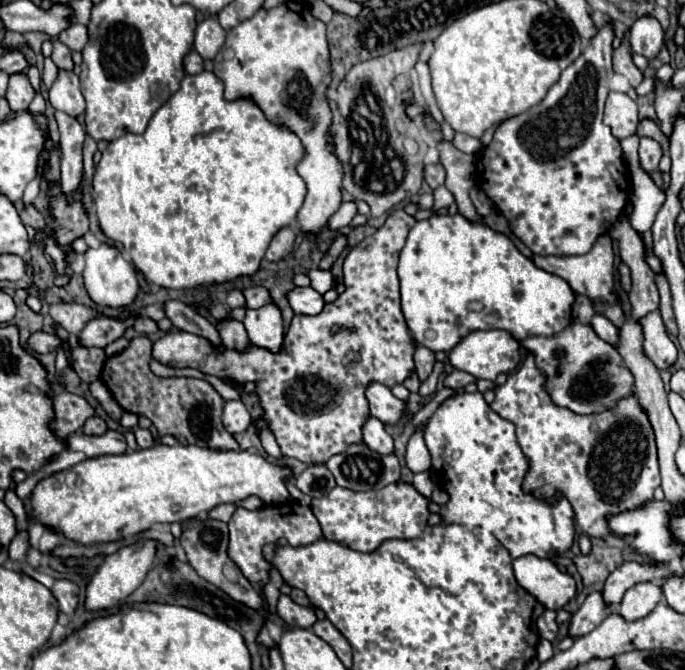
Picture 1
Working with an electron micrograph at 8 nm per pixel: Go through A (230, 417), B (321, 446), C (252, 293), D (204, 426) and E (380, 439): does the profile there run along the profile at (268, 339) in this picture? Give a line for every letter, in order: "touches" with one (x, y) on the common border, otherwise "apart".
A: apart
B: touches (268, 349)
C: touches (261, 306)
D: apart
E: apart

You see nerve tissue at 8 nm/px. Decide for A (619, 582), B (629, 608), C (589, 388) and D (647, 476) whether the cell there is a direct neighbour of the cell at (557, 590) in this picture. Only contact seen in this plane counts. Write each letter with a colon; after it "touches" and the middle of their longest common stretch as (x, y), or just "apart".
A: apart
B: apart
C: apart
D: apart

